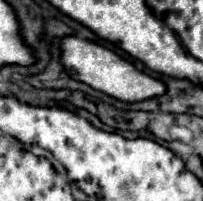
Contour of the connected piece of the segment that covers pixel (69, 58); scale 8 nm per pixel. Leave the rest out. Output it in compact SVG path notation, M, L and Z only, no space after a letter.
M66 37L62 39L62 65L68 71L68 75L76 81L82 81L86 85L90 85L96 91L102 91L114 99L120 99L124 103L138 103L138 101L146 101L146 99L154 99L166 93L166 85L138 69L134 69L134 65L122 57L118 57L114 51L86 41L86 39L78 39L78 37Z

